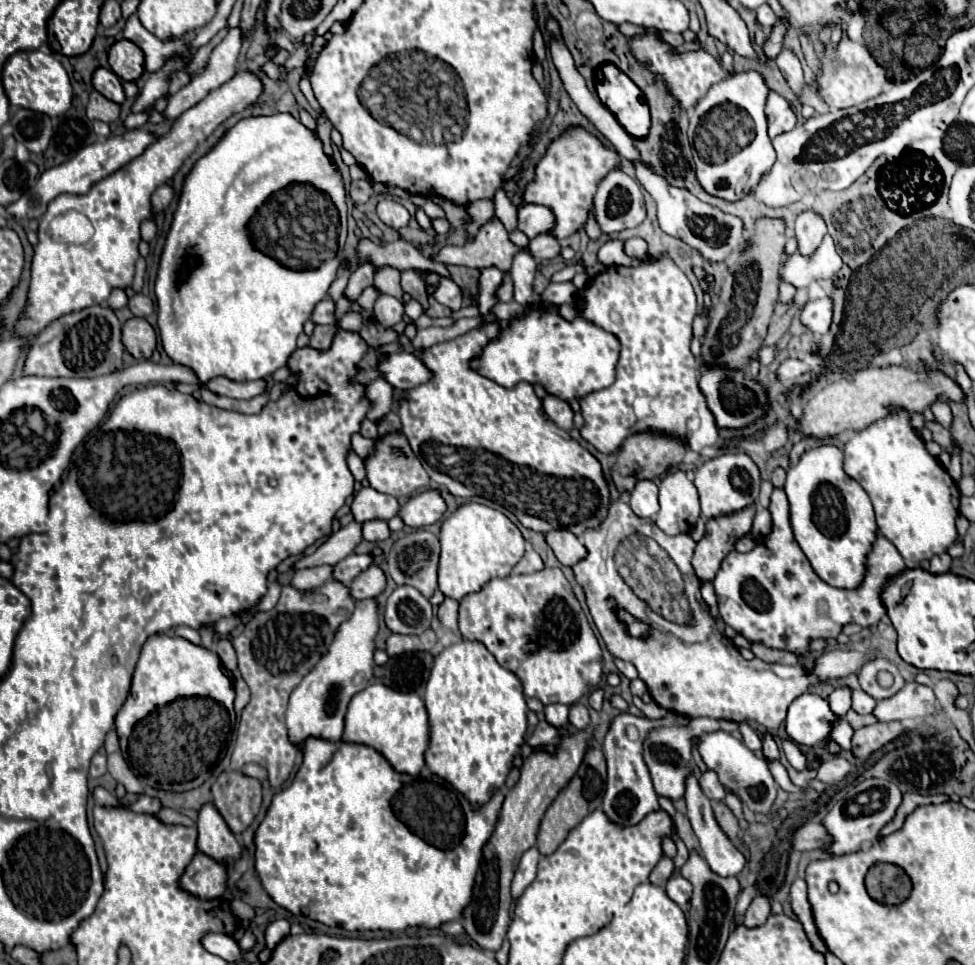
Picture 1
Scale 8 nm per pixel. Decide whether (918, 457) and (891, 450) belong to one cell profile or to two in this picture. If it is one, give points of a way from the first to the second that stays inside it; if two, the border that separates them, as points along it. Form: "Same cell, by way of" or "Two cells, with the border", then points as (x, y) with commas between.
Same cell, by way of (905, 452)

